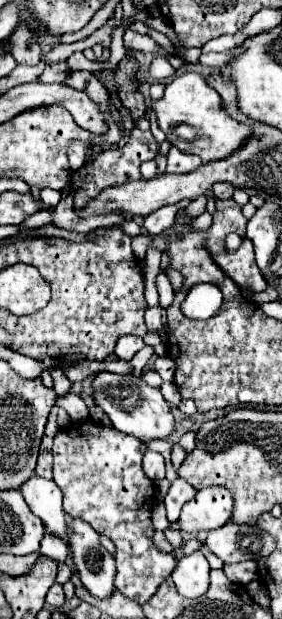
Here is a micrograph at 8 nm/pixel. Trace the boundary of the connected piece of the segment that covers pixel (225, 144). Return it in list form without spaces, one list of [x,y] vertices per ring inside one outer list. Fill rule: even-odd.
[[[185,73],[185,75],[179,75],[179,77],[171,79],[167,83],[167,87],[165,87],[165,97],[151,103],[151,107],[157,111],[157,123],[167,133],[167,139],[171,141],[171,145],[177,147],[183,153],[199,155],[205,163],[219,161],[219,159],[231,155],[231,151],[239,149],[243,145],[243,141],[247,141],[253,135],[251,125],[239,123],[239,121],[235,121],[235,119],[231,119],[227,115],[219,93],[213,87],[209,87],[205,83],[205,79],[201,75],[197,75],[197,73]],[[181,123],[191,125],[193,129],[197,129],[199,137],[195,141],[181,139],[175,133],[175,129]]]

